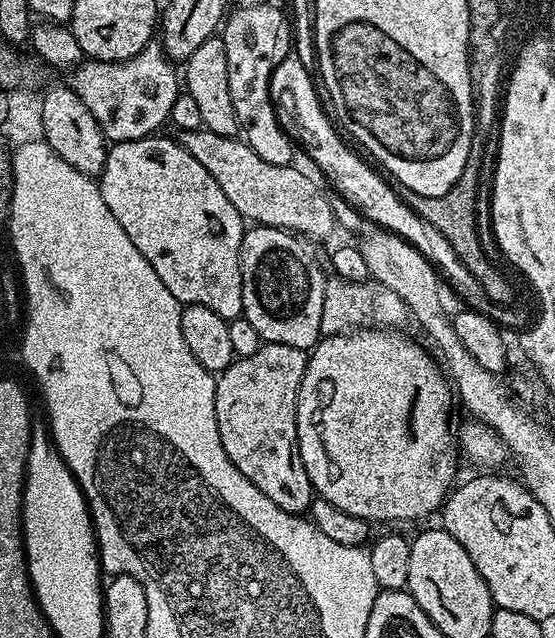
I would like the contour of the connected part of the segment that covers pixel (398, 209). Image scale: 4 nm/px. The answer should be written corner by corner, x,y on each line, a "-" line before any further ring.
297,55
286,57
276,67
276,71
272,71
270,98
278,116
278,124
290,136
291,141
297,143
301,152
303,149
318,164
319,171
324,176
330,177
331,183
336,187
334,189
341,194
346,202
354,206
367,222
373,223
377,228
387,233
395,233
399,239
410,246
411,250
418,252
419,249
426,256
425,260
429,264
437,267
443,274
446,272
450,276
451,283
460,292
471,293
474,296
475,302
473,301
473,304
475,306
482,307
482,305
487,304
486,295
482,292
482,286
464,267
464,263
460,263
458,257
450,257
450,249
438,249
440,231
436,231
436,227
432,227
432,223
428,223
423,217
416,215
412,211
412,207
408,207
405,201
402,200
399,190
397,188
394,190
389,185
391,182
377,168
374,168
375,170
369,169
338,138
339,130
336,128
335,122
328,116
328,113
328,118
326,118
326,113
322,110
321,103
318,102
318,93
314,90
314,81
310,78
305,63

